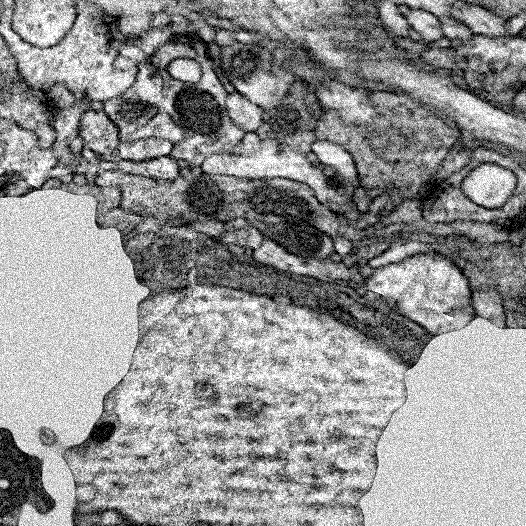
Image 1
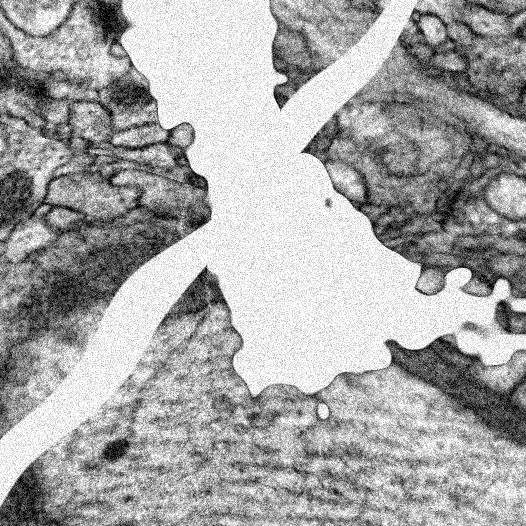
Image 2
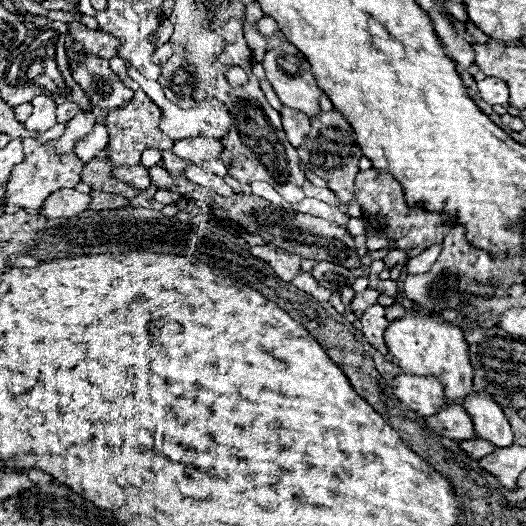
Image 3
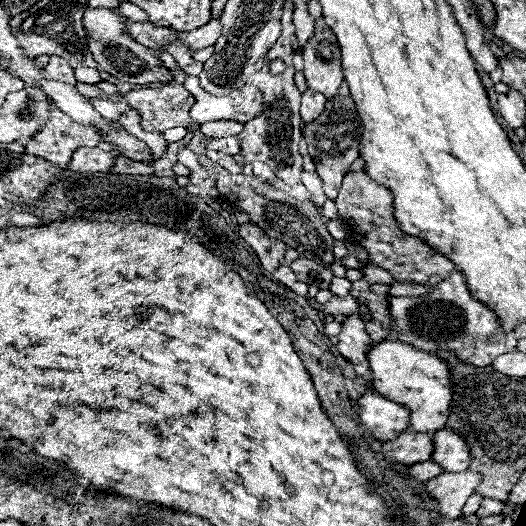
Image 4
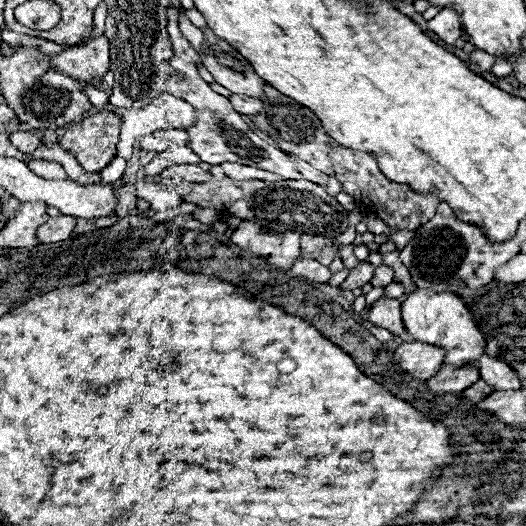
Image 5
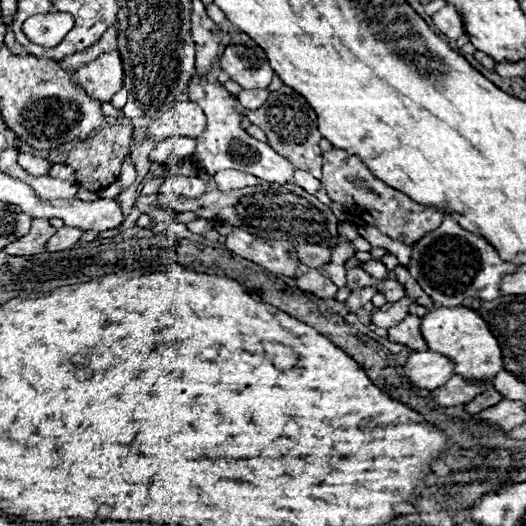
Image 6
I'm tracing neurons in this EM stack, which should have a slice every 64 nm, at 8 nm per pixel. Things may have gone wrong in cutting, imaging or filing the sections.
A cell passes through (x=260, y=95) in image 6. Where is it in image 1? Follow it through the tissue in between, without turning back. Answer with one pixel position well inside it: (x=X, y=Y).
(x=248, y=118)

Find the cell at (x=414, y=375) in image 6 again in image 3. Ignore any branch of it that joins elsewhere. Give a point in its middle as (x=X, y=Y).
(x=425, y=395)

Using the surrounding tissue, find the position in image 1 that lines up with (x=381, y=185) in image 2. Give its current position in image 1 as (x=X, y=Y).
(x=370, y=169)

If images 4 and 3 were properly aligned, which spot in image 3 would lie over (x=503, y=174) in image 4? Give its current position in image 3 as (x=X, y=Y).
(x=487, y=140)

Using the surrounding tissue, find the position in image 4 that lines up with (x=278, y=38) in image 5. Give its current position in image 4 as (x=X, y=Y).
(x=376, y=36)

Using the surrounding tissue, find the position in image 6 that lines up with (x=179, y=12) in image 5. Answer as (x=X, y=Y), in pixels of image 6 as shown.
(x=203, y=12)

